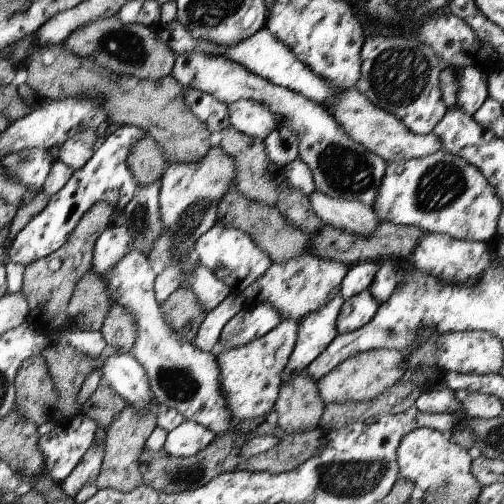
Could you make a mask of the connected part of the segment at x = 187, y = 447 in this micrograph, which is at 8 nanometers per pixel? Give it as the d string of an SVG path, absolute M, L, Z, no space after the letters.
M185 420L178 428L168 432L163 448L170 456L190 457L202 448L208 448L215 440L215 432L202 424Z

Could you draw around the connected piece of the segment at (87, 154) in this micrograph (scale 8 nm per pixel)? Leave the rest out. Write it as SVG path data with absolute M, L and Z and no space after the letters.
M96 128L82 130L80 134L76 134L59 145L58 161L68 164L74 171L84 168L84 164L92 158L94 151L100 147L101 142L105 139L98 138L96 132Z

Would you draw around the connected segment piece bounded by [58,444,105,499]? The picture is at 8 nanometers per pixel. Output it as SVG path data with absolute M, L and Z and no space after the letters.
M96 444L91 445L76 465L76 468L70 473L70 476L58 482L64 496L74 499L84 484L95 484L104 455L105 448L100 448Z

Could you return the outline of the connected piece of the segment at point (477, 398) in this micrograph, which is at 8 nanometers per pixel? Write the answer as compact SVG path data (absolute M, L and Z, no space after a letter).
M468 390L456 391L454 396L462 404L461 409L467 417L490 419L503 414L502 400L496 396Z

